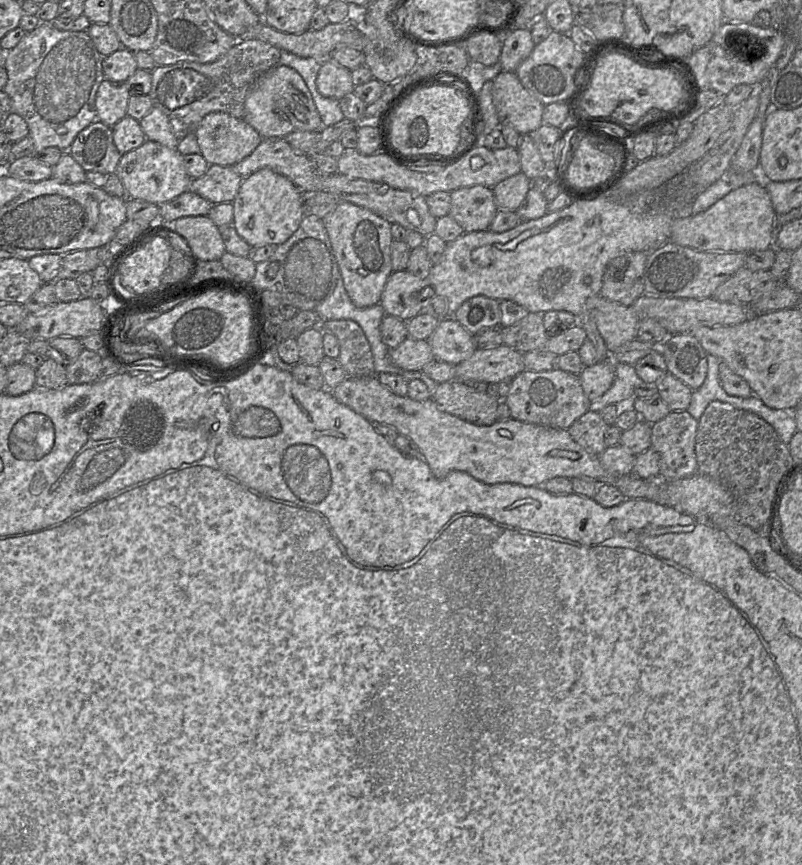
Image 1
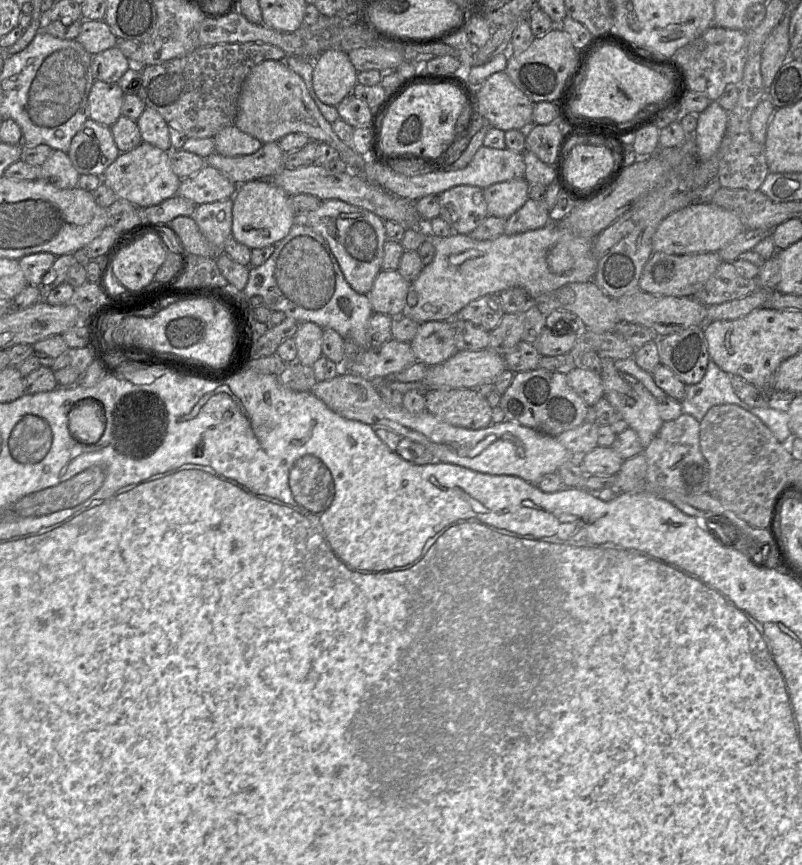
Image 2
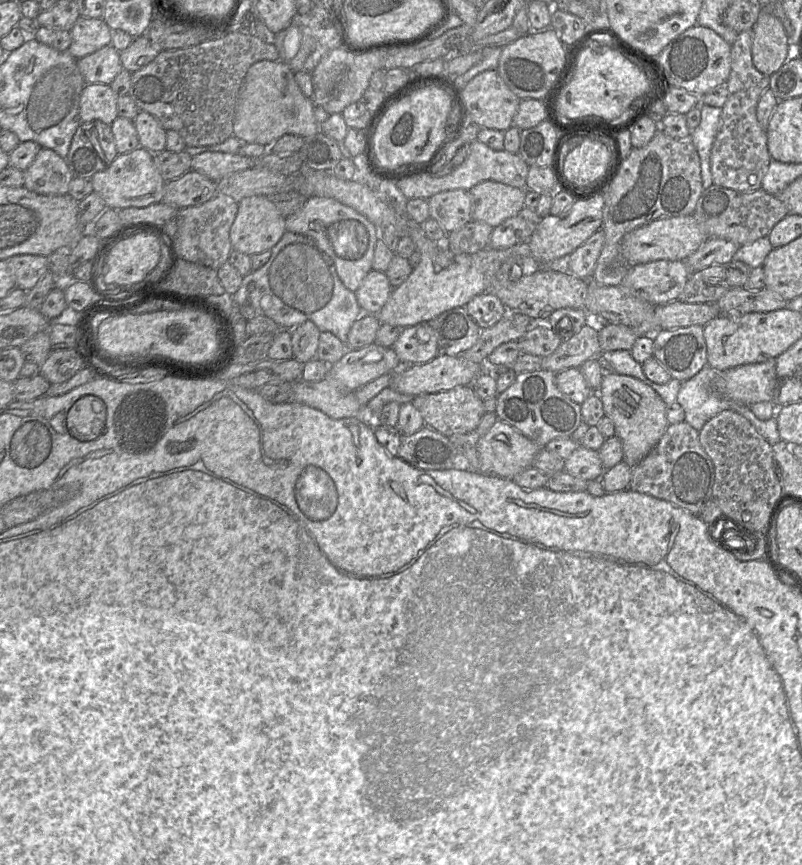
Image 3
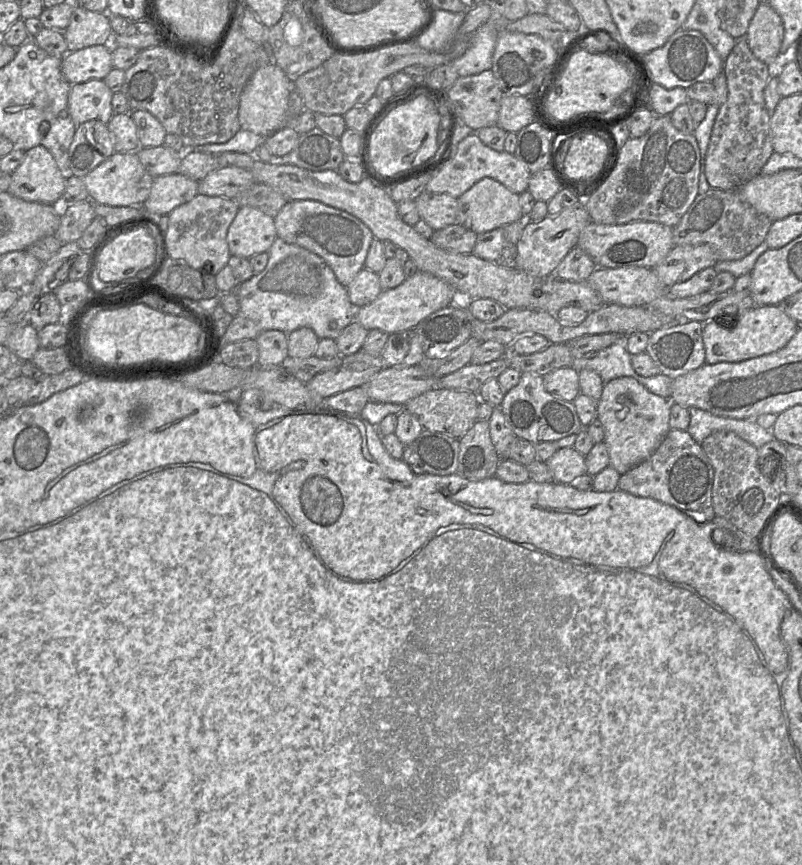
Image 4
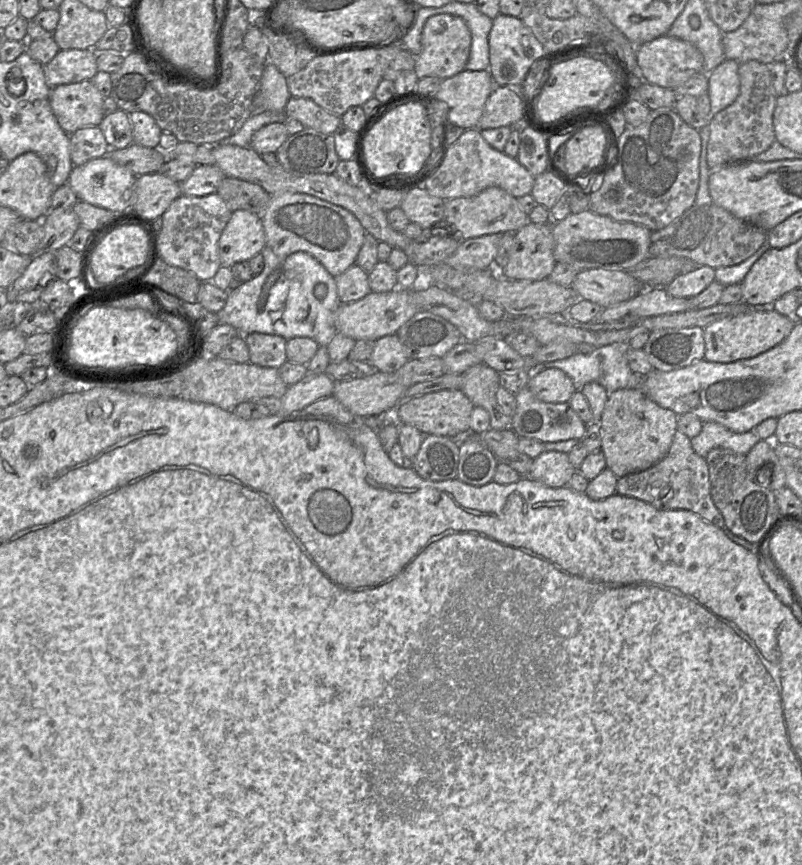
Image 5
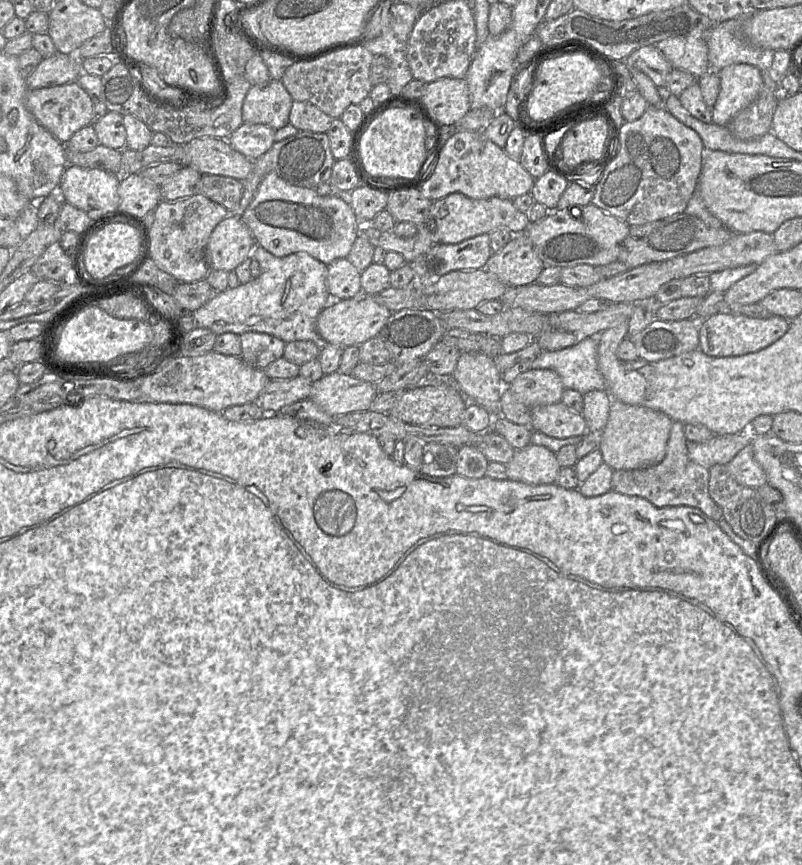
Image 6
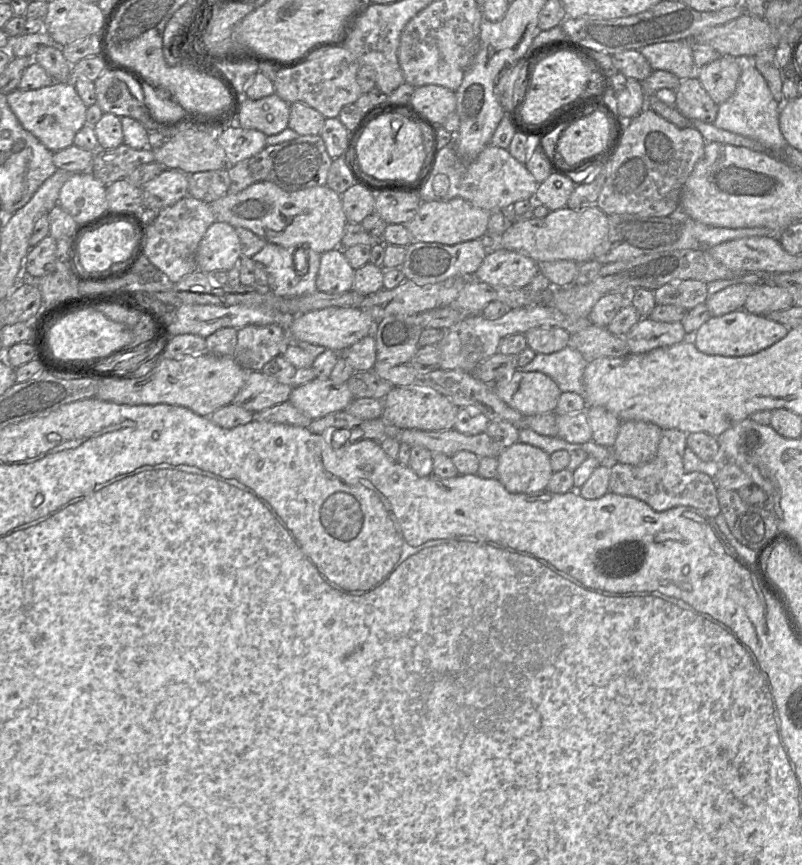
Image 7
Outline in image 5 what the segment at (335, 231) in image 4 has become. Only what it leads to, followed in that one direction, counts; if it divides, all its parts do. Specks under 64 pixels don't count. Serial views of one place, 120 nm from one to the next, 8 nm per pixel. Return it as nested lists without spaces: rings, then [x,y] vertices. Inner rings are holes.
[[[304,193],[272,194],[266,209],[258,215],[265,230],[266,246],[273,250],[281,263],[292,253],[303,251],[315,257],[334,277],[355,264],[367,233],[356,216],[347,209]]]

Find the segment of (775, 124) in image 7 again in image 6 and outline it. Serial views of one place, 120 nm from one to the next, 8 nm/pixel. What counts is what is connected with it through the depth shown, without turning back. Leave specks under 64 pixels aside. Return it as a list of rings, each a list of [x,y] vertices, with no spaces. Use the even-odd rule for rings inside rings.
[[[733,64],[717,71],[720,78],[720,90],[712,108],[712,123],[727,126],[743,109],[754,102],[763,86],[761,71],[749,64]]]

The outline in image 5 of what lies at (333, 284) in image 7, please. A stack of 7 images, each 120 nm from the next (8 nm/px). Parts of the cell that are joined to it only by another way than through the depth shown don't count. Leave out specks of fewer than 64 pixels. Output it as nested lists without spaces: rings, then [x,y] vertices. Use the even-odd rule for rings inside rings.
[[[353,264],[335,277],[340,303],[350,303],[362,299],[371,292],[368,273]]]

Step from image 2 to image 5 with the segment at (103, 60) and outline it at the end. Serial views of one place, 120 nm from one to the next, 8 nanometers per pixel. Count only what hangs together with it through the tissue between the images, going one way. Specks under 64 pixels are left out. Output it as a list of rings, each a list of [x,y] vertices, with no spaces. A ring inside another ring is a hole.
[[[94,49],[60,50],[57,55],[43,66],[49,87],[91,80],[99,71]]]

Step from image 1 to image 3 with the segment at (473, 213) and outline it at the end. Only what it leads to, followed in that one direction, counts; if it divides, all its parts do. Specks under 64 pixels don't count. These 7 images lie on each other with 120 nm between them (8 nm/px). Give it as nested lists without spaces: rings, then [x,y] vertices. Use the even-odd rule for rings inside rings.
[[[456,189],[439,192],[428,199],[430,218],[436,220],[446,233],[461,229],[472,220],[472,200],[469,191]]]

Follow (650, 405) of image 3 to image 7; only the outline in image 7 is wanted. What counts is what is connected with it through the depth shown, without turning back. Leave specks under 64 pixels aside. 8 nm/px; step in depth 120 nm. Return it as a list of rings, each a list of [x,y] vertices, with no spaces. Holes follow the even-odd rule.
[[[621,422],[612,447],[613,461],[629,465],[651,461],[656,456],[662,431],[659,426],[650,422]]]

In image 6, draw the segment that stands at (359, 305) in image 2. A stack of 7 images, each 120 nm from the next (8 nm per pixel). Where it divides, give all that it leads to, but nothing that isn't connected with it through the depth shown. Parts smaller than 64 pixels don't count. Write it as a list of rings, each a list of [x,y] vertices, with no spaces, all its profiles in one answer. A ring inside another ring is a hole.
[[[257,244],[251,258],[260,263],[260,276],[235,288],[216,292],[205,305],[192,312],[197,327],[208,328],[216,335],[262,332],[285,343],[309,340],[321,350],[327,342],[317,333],[316,321],[320,312],[332,301],[326,286],[328,265],[302,251],[277,257]]]

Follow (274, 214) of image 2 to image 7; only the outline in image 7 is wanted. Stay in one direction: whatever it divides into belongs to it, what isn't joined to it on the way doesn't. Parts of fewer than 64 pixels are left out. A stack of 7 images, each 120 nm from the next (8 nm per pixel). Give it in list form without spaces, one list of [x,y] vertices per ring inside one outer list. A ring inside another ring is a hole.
[[[223,221],[212,223],[196,250],[198,269],[205,273],[228,272],[240,259],[241,244],[235,228]]]

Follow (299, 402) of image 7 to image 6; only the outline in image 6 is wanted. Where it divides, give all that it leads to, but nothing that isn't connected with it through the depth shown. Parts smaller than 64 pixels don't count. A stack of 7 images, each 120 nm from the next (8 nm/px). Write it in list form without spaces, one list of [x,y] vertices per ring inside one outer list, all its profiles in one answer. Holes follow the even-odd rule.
[[[341,372],[324,374],[313,382],[309,398],[333,417],[370,410],[377,395],[374,383]]]

